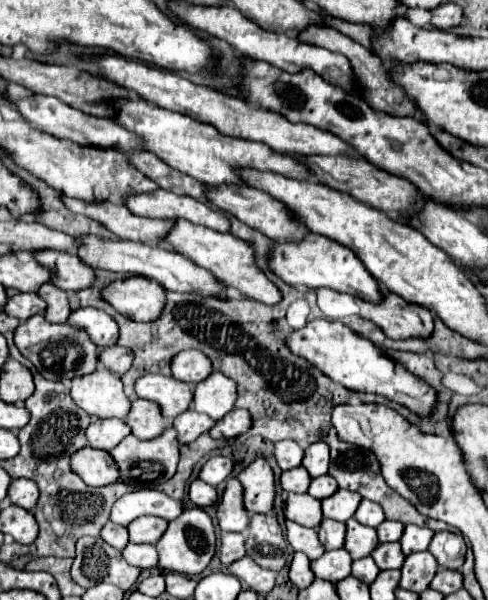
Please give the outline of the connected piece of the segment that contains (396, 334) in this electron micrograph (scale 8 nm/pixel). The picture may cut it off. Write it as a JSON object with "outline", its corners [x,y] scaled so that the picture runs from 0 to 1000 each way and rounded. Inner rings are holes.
{"outline":[[[791,488],[787,505],[766,508],[742,498],[730,498],[738,525],[754,535],[766,535],[783,552],[807,565],[877,565],[889,548],[889,528],[873,512],[828,502],[807,488]]]}

